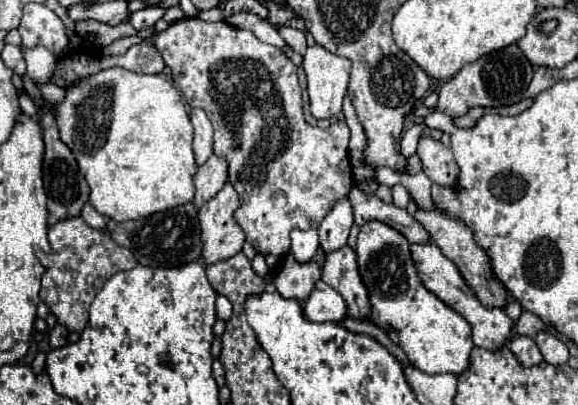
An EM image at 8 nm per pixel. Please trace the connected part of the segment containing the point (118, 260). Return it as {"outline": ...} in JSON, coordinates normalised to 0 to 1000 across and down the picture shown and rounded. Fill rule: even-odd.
{"outline":[[[140,536],[109,541],[85,565],[88,625],[71,635],[81,659],[71,689],[71,738],[85,753],[88,773],[119,817],[140,822],[154,788],[154,753],[161,728],[178,709],[178,699],[202,669],[220,669],[237,654],[230,625],[220,610],[202,605],[182,570],[154,560]]]}

